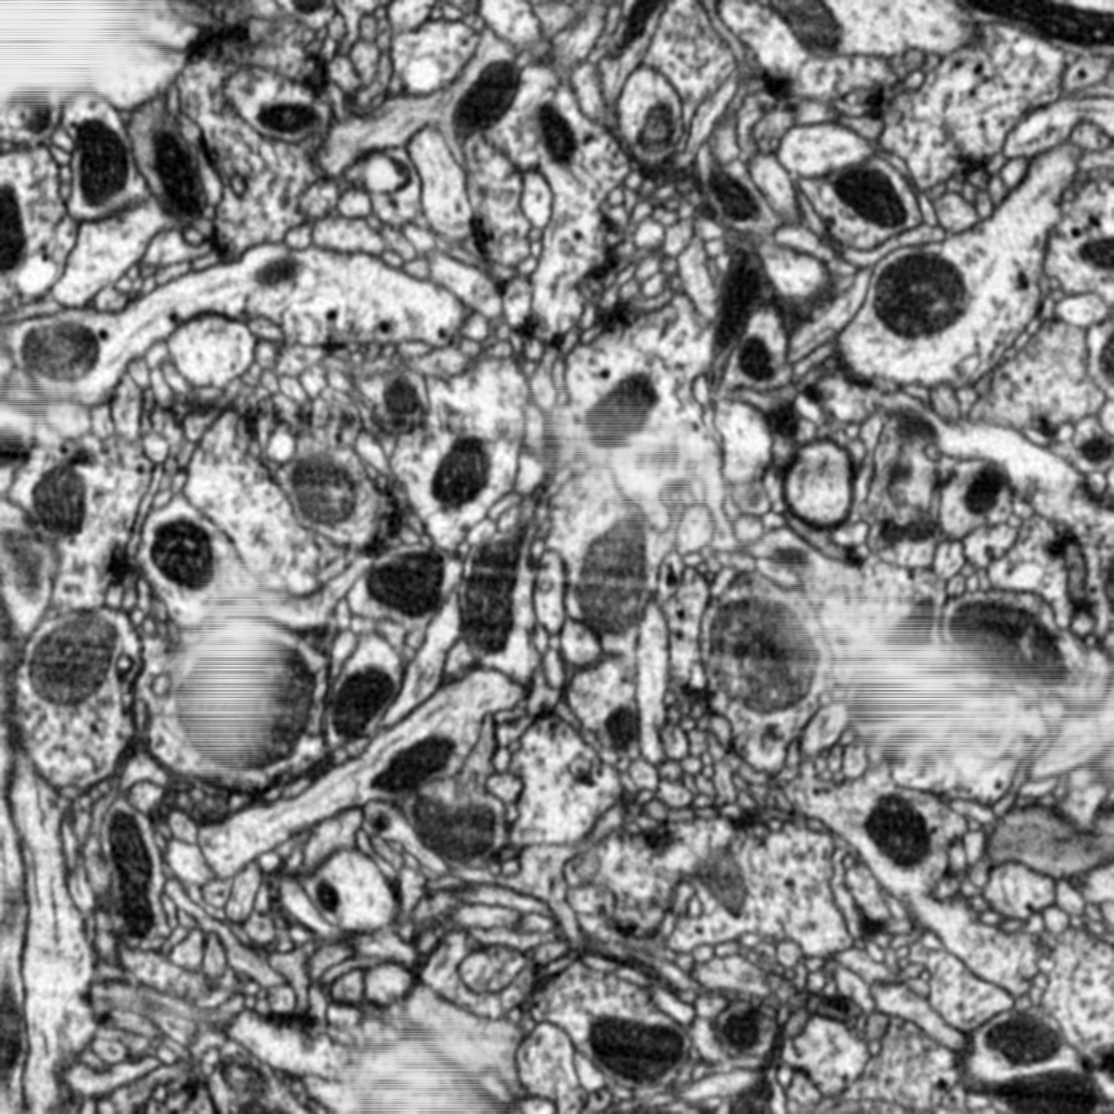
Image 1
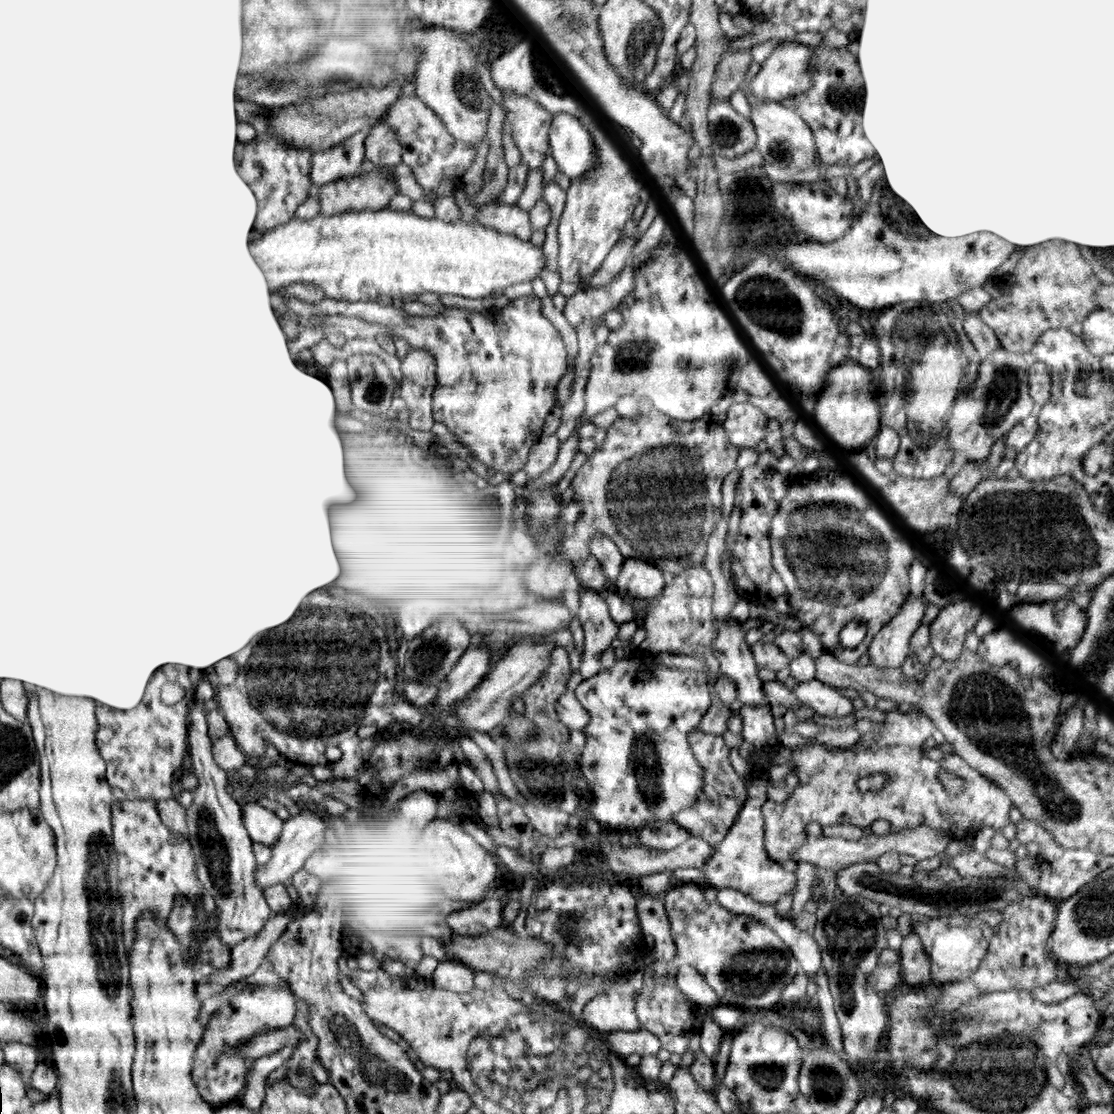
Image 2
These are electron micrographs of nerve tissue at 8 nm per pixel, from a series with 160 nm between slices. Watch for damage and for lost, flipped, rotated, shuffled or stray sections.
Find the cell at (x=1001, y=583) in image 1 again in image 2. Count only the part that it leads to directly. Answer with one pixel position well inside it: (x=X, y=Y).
(x=1084, y=411)

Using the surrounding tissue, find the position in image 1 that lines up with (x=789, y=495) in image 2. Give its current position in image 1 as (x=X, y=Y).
(x=723, y=591)

